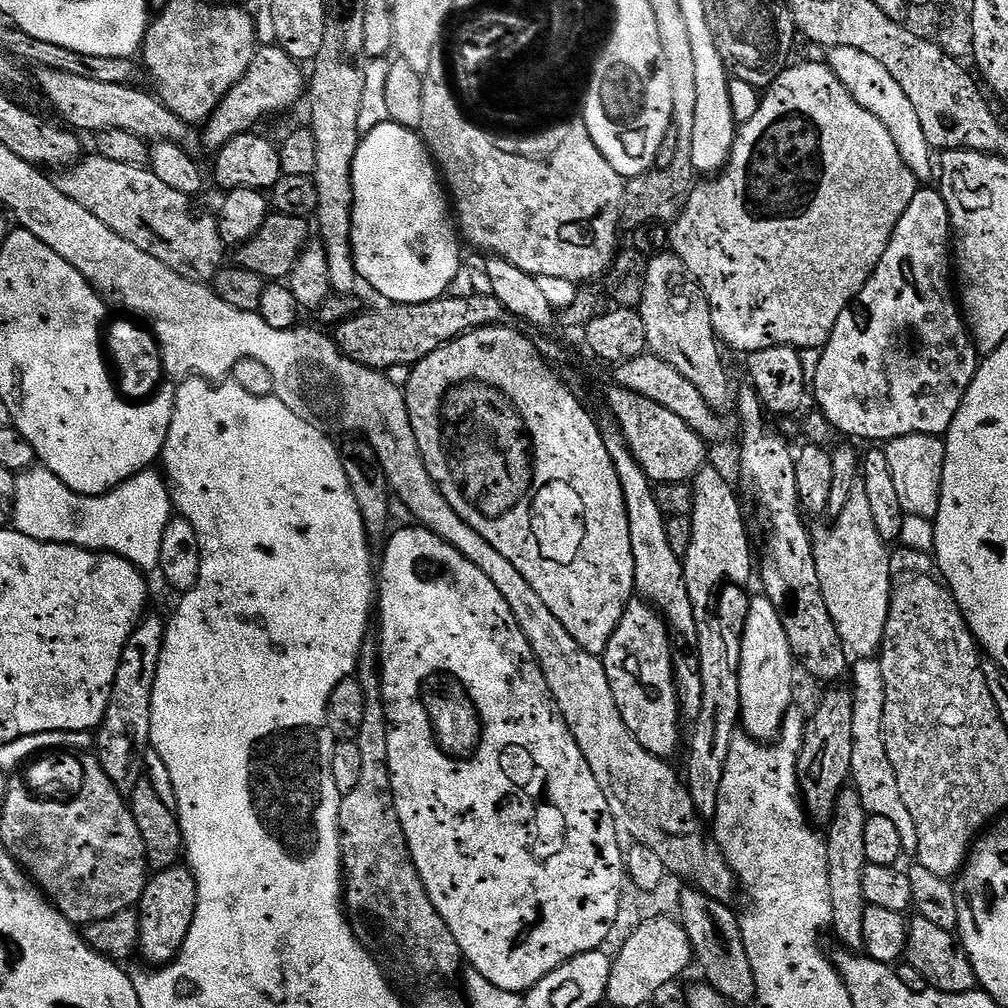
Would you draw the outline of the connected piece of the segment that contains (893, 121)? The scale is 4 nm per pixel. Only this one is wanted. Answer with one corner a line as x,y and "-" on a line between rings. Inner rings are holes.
854,46
833,48
827,53
827,56
828,67
832,69
838,82
842,82
846,90
850,90
854,102
870,110
870,114
874,114
874,118
878,118
878,122
882,122
882,126
890,130
890,138
894,138
894,146
898,146
898,154
902,154
902,162
910,166
917,181
931,181
928,179
931,176
933,179
934,176
934,149
926,142
926,134
922,131
922,122
918,119
914,105
911,104
910,98
906,98
902,86
894,82
890,70
886,70
882,62
877,62
875,58
862,54
862,50
854,50

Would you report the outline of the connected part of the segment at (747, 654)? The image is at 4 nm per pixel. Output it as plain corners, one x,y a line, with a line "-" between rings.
757,594
748,604
748,613
744,616
744,633
740,636
738,651
738,686
742,689
740,722
743,731
753,740
775,741
784,729
784,719
793,707
798,662
792,657
790,638
786,638
786,630
782,630
782,618
778,610
774,610
772,603
763,594

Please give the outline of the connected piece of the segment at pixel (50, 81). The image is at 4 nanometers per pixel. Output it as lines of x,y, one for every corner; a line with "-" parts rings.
60,68
35,69
36,80
44,91
52,108
61,116
69,129
77,133
95,134
102,130
128,130
130,134
138,134
138,138
149,142
179,144
191,154
202,148
202,136
193,125
187,124
178,114
174,114
161,102
159,96
151,91
143,92
132,84
115,84
114,82
94,82
94,78
81,76
79,71
63,72

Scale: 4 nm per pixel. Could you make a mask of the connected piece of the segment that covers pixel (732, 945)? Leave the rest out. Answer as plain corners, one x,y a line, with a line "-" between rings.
695,886
680,896
678,919
692,943
695,963
704,971
703,979
718,990
734,1006
752,1004
756,999
754,970
750,970
750,958
746,958
746,942
742,942
740,917
728,909
724,902
712,900

